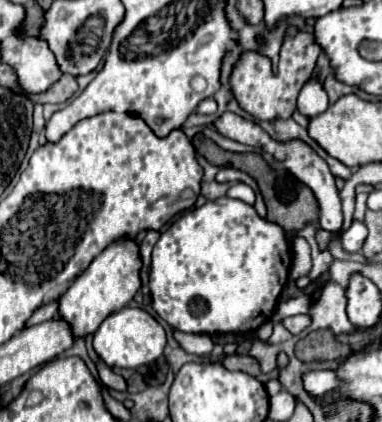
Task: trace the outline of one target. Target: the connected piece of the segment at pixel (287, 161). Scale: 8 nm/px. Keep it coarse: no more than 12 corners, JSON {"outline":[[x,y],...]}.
{"outline":[[265,140],[279,166],[309,186],[319,224],[341,230],[343,214],[327,162],[303,140]]}

